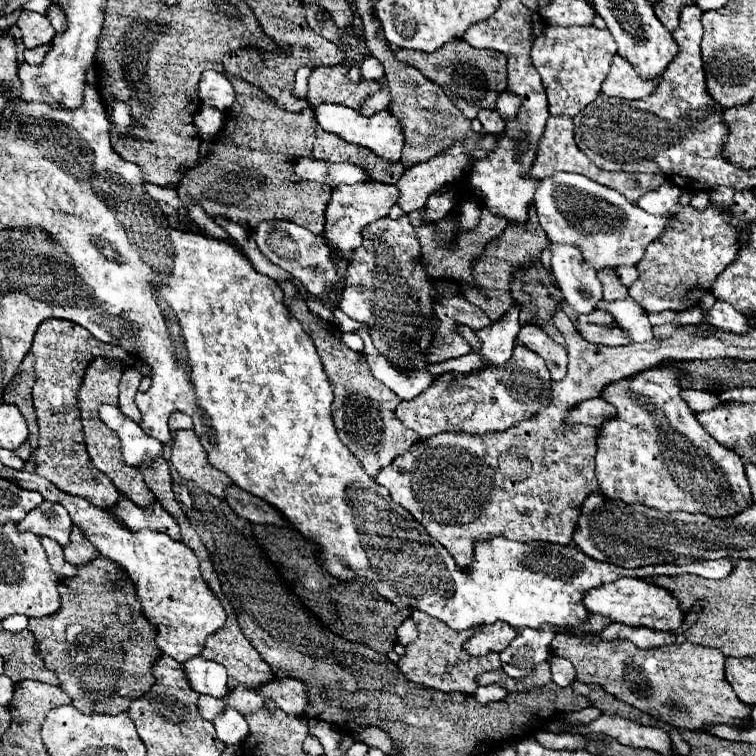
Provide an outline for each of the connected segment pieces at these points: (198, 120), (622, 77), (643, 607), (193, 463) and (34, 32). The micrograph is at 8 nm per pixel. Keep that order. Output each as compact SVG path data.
M202 107L196 115L194 115L194 127L200 135L200 139L208 139L212 135L218 135L220 129L224 125L224 113L212 107Z
M614 55L610 73L602 83L602 93L622 99L644 99L652 95L656 85L656 81L642 81L628 61L624 61L620 55Z
M618 579L612 583L604 583L596 589L586 591L584 599L582 599L584 607L588 607L590 613L598 613L598 615L606 615L618 623L630 625L630 627L650 627L650 629L658 629L658 631L672 631L678 629L682 625L682 613L678 609L678 601L674 599L674 595L662 587L650 585L642 579Z
M176 431L170 461L176 467L180 479L194 481L204 491L224 499L224 489L230 485L230 481L224 473L216 471L208 463L206 451L202 449L200 439L194 431Z
M22 11L16 25L22 33L22 41L24 41L26 49L34 49L38 45L50 43L52 35L56 35L50 21L44 15L38 15L32 11Z

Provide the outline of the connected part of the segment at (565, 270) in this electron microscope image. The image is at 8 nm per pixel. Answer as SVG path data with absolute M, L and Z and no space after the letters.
M550 243L550 251L552 251L552 277L556 281L556 285L560 287L560 291L564 293L564 299L568 305L574 307L576 313L590 313L596 309L596 303L602 299L602 283L598 279L598 271L592 271L592 267L588 267L582 259L582 251L574 245L556 245Z

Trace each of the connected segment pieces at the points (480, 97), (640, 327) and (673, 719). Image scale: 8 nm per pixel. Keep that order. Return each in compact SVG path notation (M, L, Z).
M452 39L434 53L414 51L414 49L394 49L396 57L404 63L412 63L422 75L438 83L452 103L462 111L466 119L476 119L478 111L494 109L498 95L506 87L506 55L492 49L474 49L464 39Z
M630 297L622 299L622 301L612 301L612 303L600 301L598 309L610 311L614 315L614 319L620 323L620 327L630 333L632 343L644 343L644 341L654 339L652 325L648 323L646 311Z
M558 633L552 643L552 655L568 659L576 669L576 679L590 685L600 685L616 699L652 715L658 721L670 723L676 729L698 731L706 723L732 725L750 715L732 685L724 677L724 655L720 649L674 643L668 647L654 647L652 651L638 649L626 639L584 639L582 635Z

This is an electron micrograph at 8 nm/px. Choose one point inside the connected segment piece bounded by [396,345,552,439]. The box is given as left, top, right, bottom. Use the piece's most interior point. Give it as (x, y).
(494, 399)

